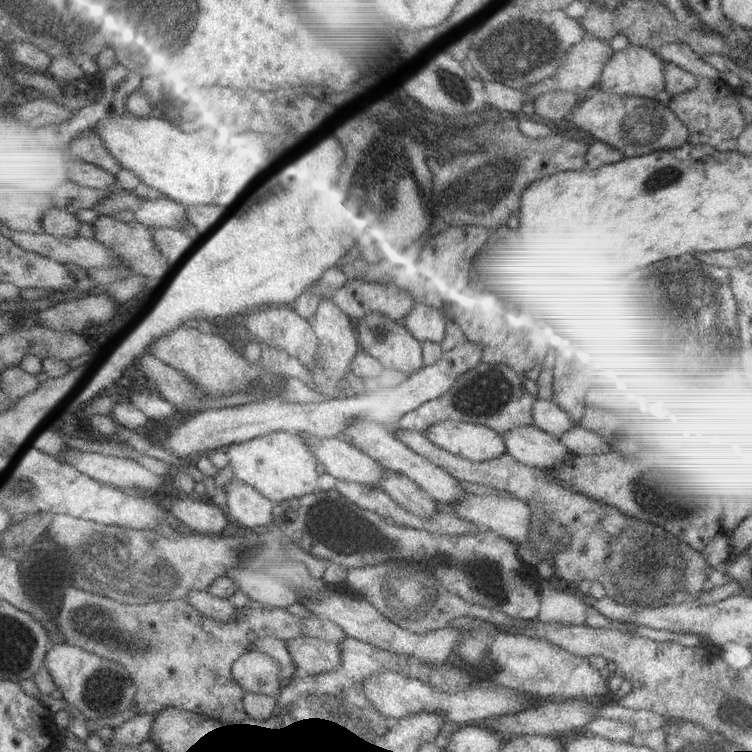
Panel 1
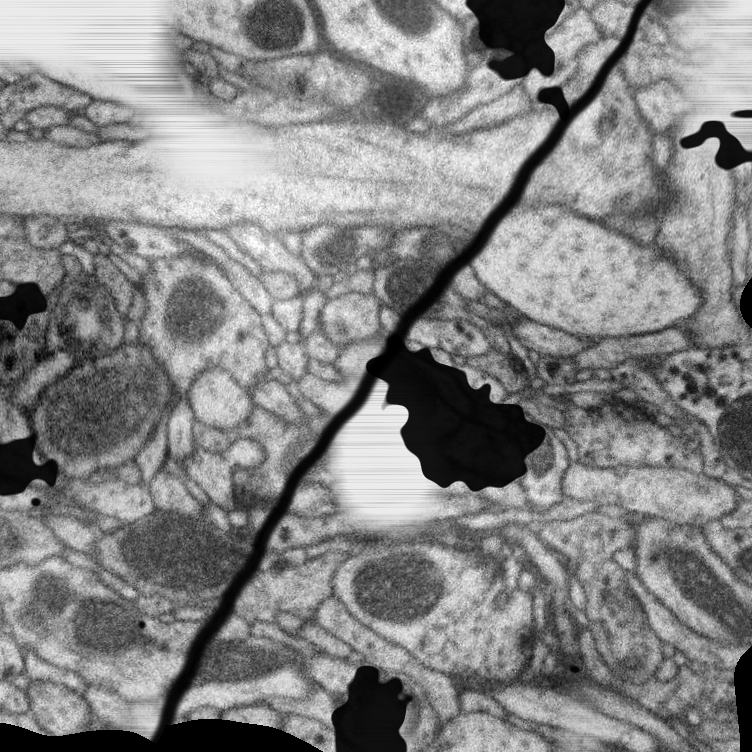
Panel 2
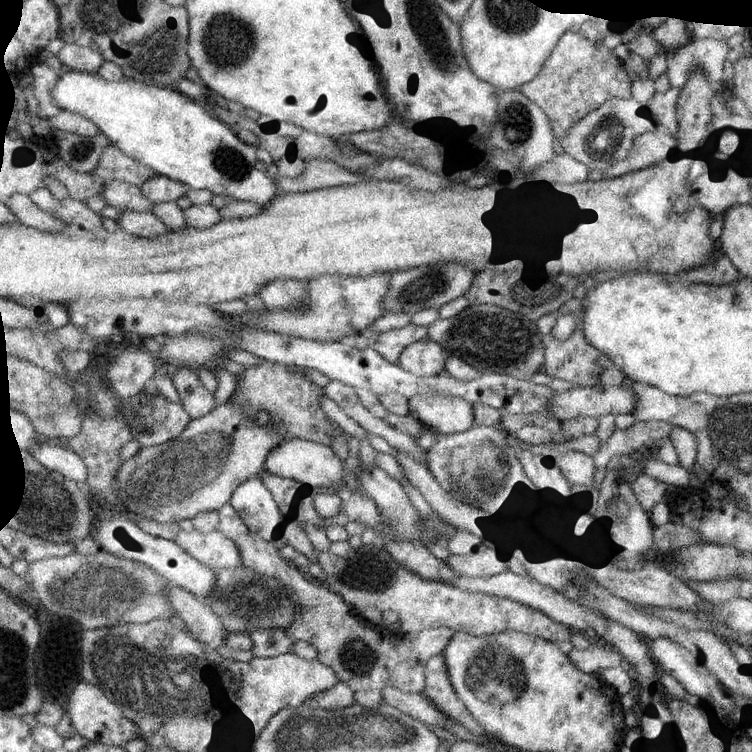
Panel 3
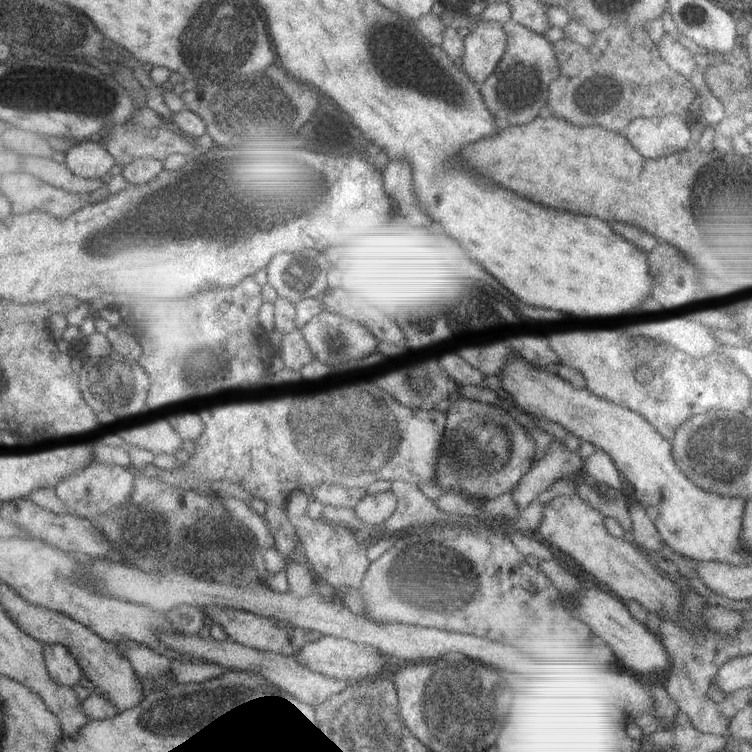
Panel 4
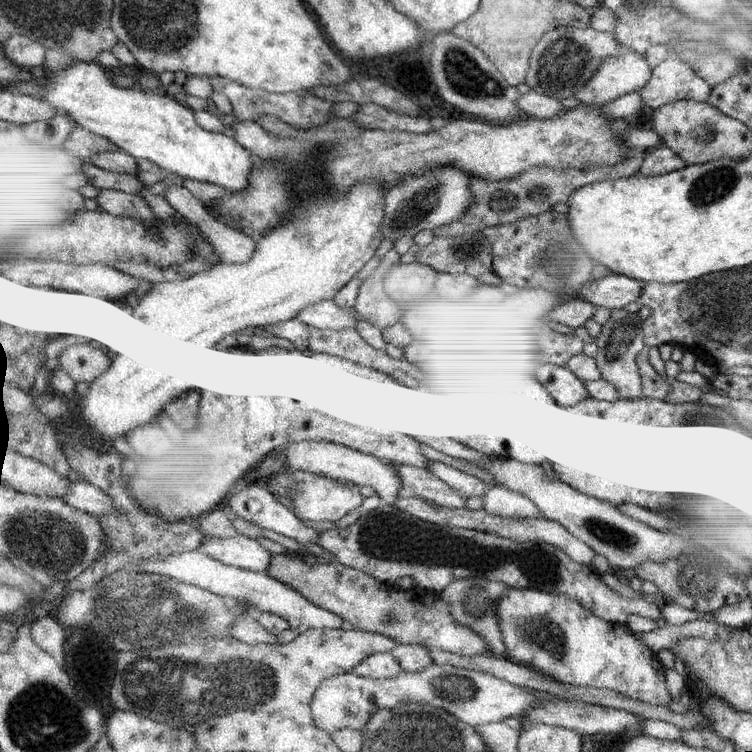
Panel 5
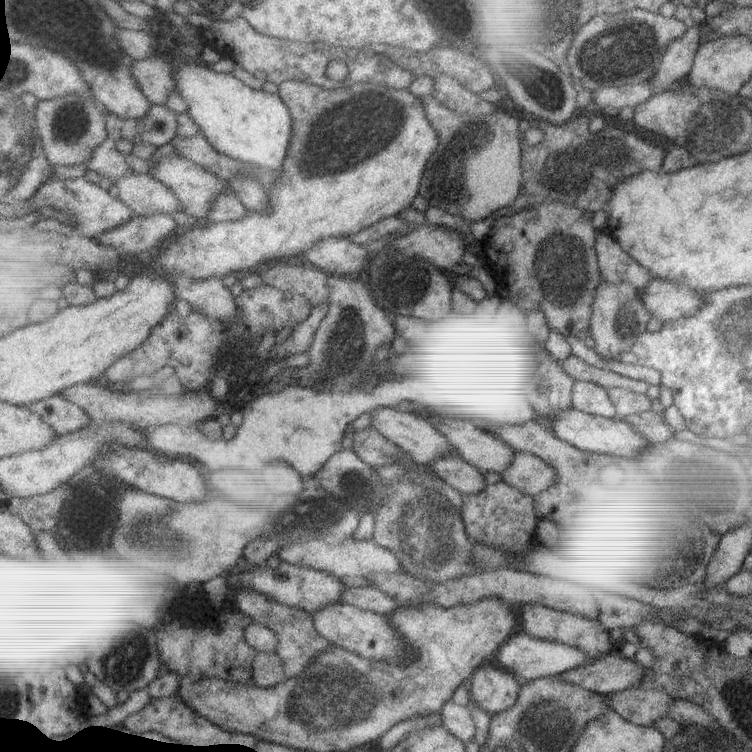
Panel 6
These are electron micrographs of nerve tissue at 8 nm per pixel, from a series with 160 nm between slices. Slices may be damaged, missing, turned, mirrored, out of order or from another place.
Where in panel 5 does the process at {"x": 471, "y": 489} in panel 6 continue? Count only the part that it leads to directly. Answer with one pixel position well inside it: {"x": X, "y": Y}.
{"x": 417, "y": 482}

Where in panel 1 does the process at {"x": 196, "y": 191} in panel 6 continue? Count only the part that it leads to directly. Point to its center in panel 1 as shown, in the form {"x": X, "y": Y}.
{"x": 134, "y": 243}

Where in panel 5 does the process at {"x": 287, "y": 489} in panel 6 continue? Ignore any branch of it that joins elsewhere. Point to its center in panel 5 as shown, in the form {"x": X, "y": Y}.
{"x": 254, "y": 502}

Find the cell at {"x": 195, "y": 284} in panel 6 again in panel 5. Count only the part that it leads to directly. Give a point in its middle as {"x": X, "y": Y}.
{"x": 238, "y": 426}

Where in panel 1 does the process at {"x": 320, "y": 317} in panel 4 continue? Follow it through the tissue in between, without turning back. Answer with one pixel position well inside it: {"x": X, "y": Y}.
{"x": 357, "y": 298}

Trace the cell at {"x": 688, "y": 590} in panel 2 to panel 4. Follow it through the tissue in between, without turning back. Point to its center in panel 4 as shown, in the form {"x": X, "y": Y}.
{"x": 694, "y": 523}

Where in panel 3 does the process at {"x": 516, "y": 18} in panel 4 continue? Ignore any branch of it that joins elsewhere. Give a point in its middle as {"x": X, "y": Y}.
{"x": 664, "y": 105}

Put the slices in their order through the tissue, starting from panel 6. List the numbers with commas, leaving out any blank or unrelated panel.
6, 1, 5, 3, 2, 4

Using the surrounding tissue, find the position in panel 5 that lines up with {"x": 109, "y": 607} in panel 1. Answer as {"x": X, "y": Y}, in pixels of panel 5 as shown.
{"x": 173, "y": 661}

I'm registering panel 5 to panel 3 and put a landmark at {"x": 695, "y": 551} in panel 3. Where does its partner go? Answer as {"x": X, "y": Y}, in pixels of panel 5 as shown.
{"x": 703, "y": 409}

